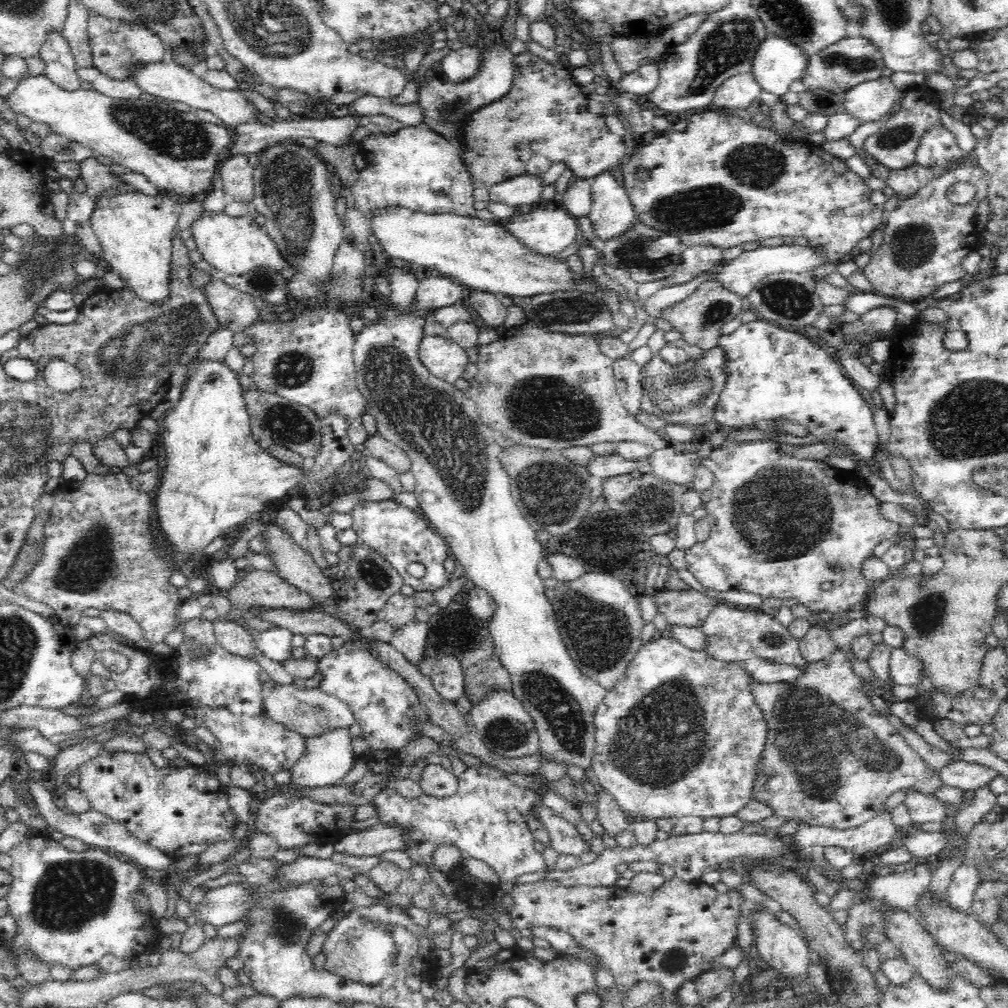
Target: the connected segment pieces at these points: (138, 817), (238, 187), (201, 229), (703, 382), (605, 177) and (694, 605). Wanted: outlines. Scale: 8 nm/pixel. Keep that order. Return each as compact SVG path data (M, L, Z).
M108 752L81 762L72 774L78 774L78 789L85 791L89 809L105 814L114 822L123 824L127 830L143 842L173 856L174 861L184 856L200 855L217 842L229 841L238 822L230 810L228 794L221 788L214 774L202 765L156 767L147 753Z
M238 153L222 157L219 166L219 185L232 200L247 202L253 199L253 168L248 155Z
M202 210L200 218L194 220L189 228L189 235L194 238L203 260L223 273L246 276L256 268L266 268L289 280L296 272L296 267L288 262L278 249L276 241L270 237L270 231L264 225L253 225L246 216L232 217L224 213L210 214Z
M720 346L705 350L700 360L693 358L678 365L668 364L660 354L654 354L652 360L640 368L643 389L641 409L656 414L666 424L690 428L713 426L714 410L728 383L727 363L726 352Z
M604 170L591 178L589 219L598 238L624 232L637 218L618 171Z
M689 588L662 592L654 602L658 612L666 616L668 624L698 628L720 600Z

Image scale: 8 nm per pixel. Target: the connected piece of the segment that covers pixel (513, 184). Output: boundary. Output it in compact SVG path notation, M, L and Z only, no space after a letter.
M523 174L489 187L489 200L502 202L517 209L532 207L541 202L544 181L539 174Z

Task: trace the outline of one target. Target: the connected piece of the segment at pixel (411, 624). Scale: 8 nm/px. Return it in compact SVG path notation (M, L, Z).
M412 619L393 630L391 644L410 662L417 664L426 657L428 623Z

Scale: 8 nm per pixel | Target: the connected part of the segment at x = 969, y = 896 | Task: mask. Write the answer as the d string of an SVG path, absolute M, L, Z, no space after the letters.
M962 864L952 876L947 901L955 910L967 912L982 884L982 870L976 864Z

